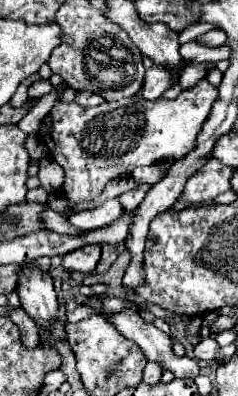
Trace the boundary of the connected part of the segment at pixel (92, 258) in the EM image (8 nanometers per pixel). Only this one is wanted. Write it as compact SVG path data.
M87 245L81 249L75 249L63 257L63 267L69 271L83 271L91 273L97 267L97 261L101 257L101 245Z

